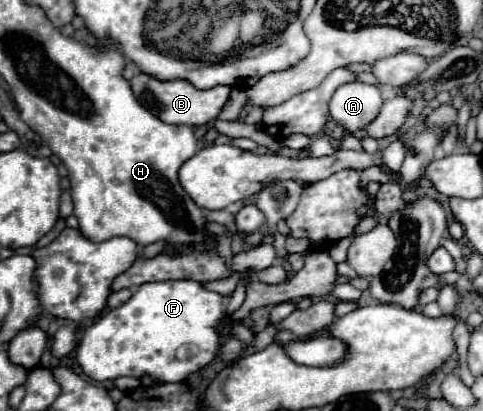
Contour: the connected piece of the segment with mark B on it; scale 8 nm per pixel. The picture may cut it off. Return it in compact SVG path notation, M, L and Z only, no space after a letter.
M138 73L130 79L132 91L138 97L138 101L150 111L154 113L158 119L170 123L170 125L204 125L212 119L218 117L220 109L224 107L224 103L230 97L230 87L226 85L218 85L214 89L208 91L200 91L196 89L192 83L184 81L184 79L172 79L172 81L160 81L152 75L146 73Z

